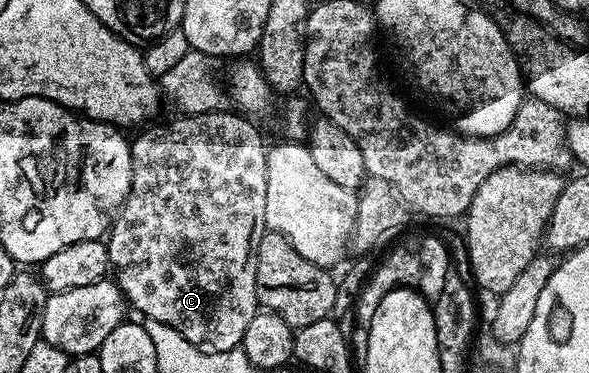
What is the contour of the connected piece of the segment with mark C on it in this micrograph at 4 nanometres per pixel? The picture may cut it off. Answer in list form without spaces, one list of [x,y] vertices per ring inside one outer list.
[[[227,108],[209,111],[207,114],[188,114],[178,116],[172,122],[163,122],[160,126],[148,125],[144,134],[139,134],[131,142],[131,163],[133,164],[133,180],[129,188],[129,196],[119,209],[119,215],[111,224],[109,237],[106,239],[110,269],[114,281],[119,283],[124,299],[135,310],[143,313],[144,319],[161,320],[161,324],[169,324],[169,328],[177,328],[189,344],[193,344],[201,352],[229,352],[242,343],[245,330],[252,323],[255,314],[261,310],[257,296],[257,248],[261,244],[267,230],[265,220],[265,192],[267,191],[267,151],[268,143],[263,143],[263,134],[254,126],[250,117],[242,113],[230,114]]]

